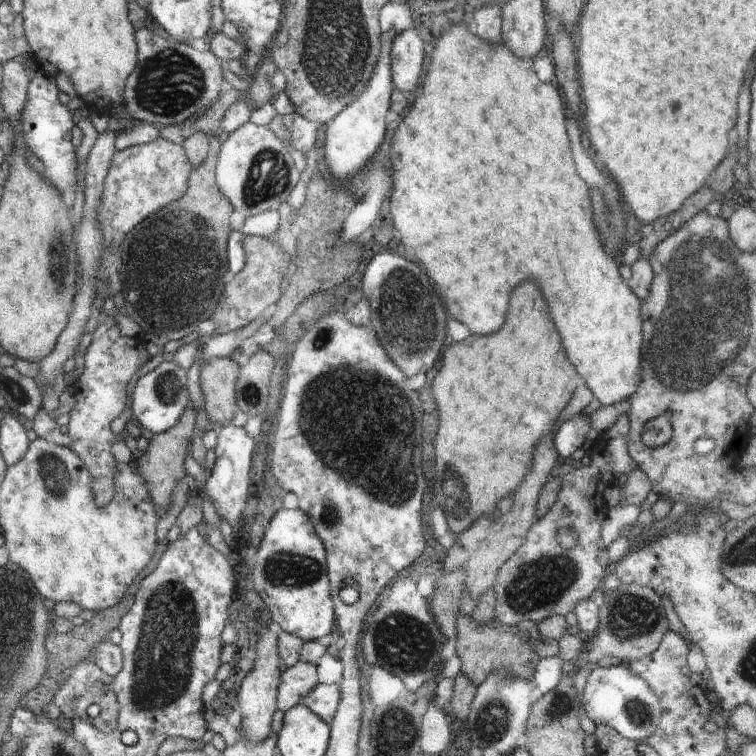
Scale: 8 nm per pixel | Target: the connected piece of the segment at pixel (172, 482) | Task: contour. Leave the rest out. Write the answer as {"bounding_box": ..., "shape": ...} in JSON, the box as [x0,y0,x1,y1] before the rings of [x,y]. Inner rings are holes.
{"bounding_box":[136,402,195,514],"shape":[[[191,402],[185,413],[180,417],[178,424],[165,433],[155,435],[149,442],[147,451],[141,458],[138,458],[138,469],[136,472],[144,481],[145,487],[153,500],[153,505],[160,514],[165,514],[168,508],[172,506],[172,492],[176,490],[178,482],[187,473],[184,468],[184,460],[187,456],[186,447],[193,436],[195,418],[195,410]]]}

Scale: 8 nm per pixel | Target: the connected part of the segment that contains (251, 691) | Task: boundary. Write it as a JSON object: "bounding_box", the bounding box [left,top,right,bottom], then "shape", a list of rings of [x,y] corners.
{"bounding_box":[238,623,281,745],"shape":[[[264,623],[264,630],[256,646],[257,659],[254,661],[254,667],[247,672],[238,693],[242,726],[240,731],[254,745],[264,742],[269,735],[273,714],[277,712],[277,694],[281,683],[277,636],[270,630],[267,623]]]}

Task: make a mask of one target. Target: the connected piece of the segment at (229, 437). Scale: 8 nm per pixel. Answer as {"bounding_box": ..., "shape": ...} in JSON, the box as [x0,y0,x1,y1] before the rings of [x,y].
{"bounding_box":[203,426,257,528],"shape":[[[221,426],[215,429],[218,435],[217,445],[215,448],[216,460],[214,467],[208,474],[207,481],[203,486],[205,497],[212,502],[219,518],[226,520],[232,528],[237,524],[241,525],[243,511],[247,500],[251,499],[250,489],[250,460],[254,454],[257,440],[250,437],[242,427]]]}

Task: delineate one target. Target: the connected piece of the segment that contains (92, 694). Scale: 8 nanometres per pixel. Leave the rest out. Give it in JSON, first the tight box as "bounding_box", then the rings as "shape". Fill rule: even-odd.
{"bounding_box":[54,658,119,735],"shape":[[[86,658],[71,670],[65,683],[56,691],[54,704],[60,708],[61,719],[72,724],[75,719],[83,720],[100,733],[109,735],[117,727],[117,716],[119,715],[119,702],[115,692],[111,689],[112,677],[108,676],[93,660]],[[98,706],[100,714],[95,718],[90,718],[88,708]]]}

